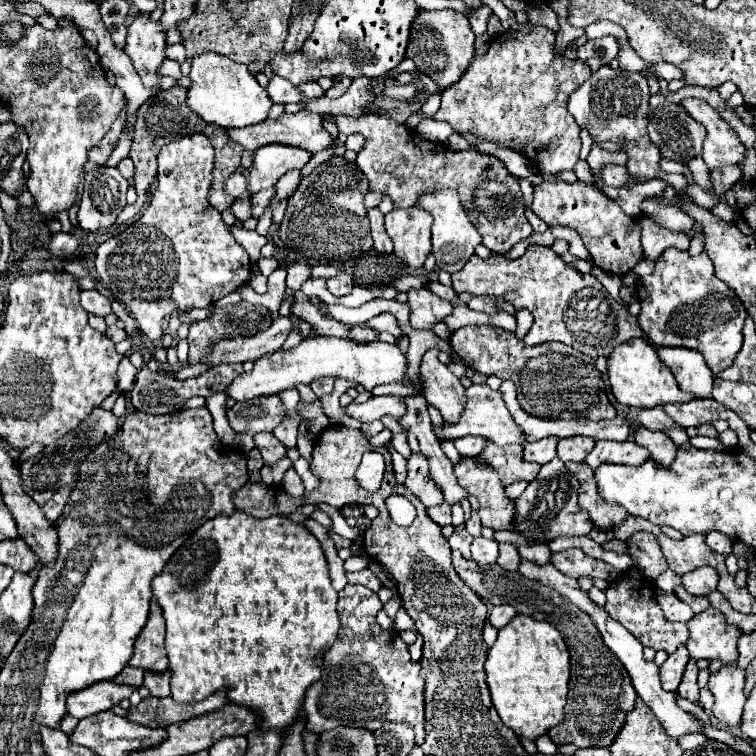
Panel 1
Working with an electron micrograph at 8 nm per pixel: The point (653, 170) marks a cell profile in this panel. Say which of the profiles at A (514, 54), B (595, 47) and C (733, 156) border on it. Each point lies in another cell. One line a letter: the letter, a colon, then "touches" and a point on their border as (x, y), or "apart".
A: touches (568, 102)
B: touches (600, 67)
C: apart

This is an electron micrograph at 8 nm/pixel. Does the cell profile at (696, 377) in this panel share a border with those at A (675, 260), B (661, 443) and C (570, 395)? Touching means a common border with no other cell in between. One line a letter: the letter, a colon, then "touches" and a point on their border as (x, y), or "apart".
A: touches (693, 350)
B: apart
C: apart

